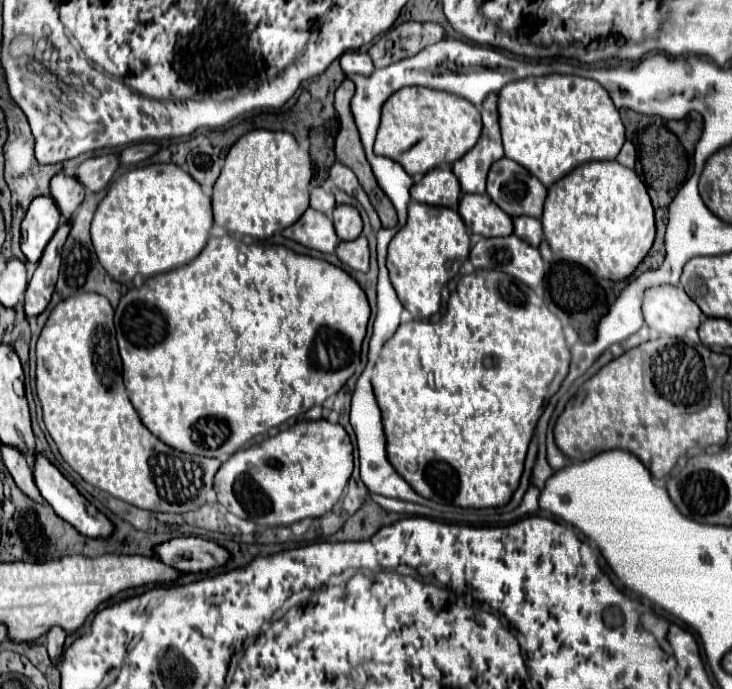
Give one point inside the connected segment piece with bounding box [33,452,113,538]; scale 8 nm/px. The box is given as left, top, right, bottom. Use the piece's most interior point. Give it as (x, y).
(67, 502)

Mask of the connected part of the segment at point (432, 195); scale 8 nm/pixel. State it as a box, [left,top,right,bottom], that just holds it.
[411,168,461,208]

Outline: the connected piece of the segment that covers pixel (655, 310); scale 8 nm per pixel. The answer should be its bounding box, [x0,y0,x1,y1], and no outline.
[643,286,701,338]

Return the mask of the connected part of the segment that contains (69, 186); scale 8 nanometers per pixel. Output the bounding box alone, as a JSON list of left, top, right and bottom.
[51,172,85,220]

